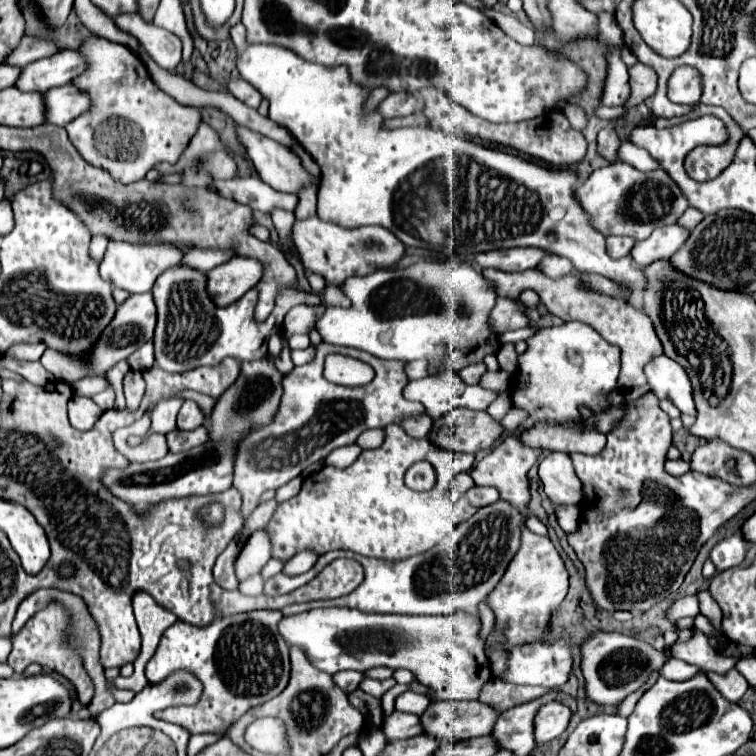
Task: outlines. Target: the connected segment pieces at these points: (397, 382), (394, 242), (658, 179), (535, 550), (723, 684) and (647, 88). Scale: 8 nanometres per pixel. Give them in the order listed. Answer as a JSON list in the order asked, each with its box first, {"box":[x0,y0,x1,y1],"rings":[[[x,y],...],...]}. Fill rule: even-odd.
[{"box":[232,343,424,513],"rings":[[[322,343],[316,347],[316,357],[312,363],[294,367],[282,381],[284,405],[272,417],[272,423],[250,429],[238,445],[234,453],[234,477],[232,485],[242,493],[244,513],[252,513],[256,509],[258,499],[268,489],[278,489],[298,477],[306,467],[324,459],[332,449],[352,445],[358,435],[366,429],[386,427],[396,423],[400,417],[422,413],[424,407],[420,403],[406,401],[402,395],[404,385],[408,383],[404,361],[396,359],[376,359],[354,347],[336,347]],[[330,353],[342,353],[370,363],[376,371],[372,383],[362,387],[342,387],[324,379],[324,359]]]},{"box":[292,215,406,287],"rings":[[[316,215],[310,217],[308,221],[296,221],[292,237],[306,271],[322,275],[326,285],[336,285],[336,287],[342,287],[348,277],[370,275],[376,269],[388,269],[396,265],[406,249],[404,243],[398,241],[398,237],[392,231],[382,229],[380,225],[366,225],[350,231],[334,223],[324,223]],[[368,241],[376,245],[368,249],[366,247]]]},{"box":[574,161,688,241],"rings":[[[622,161],[594,169],[590,177],[574,189],[574,197],[588,213],[590,225],[604,237],[628,235],[636,241],[650,237],[656,227],[672,225],[676,217],[688,209],[686,197],[662,169],[640,171]]]},{"box":[488,525,568,649],"rings":[[[524,525],[520,531],[520,549],[496,589],[488,595],[488,605],[496,615],[496,623],[506,635],[506,649],[542,639],[546,623],[568,593],[568,573],[550,539],[532,533]]]},{"box":[708,669,748,703],"rings":[[[730,669],[728,673],[720,675],[720,673],[712,673],[708,671],[708,679],[712,681],[712,685],[732,703],[738,703],[742,699],[742,695],[748,691],[748,681],[744,679],[744,675],[738,669]]]},{"box":[624,63,658,113],"rings":[[[634,63],[630,67],[630,97],[624,103],[624,111],[628,113],[632,107],[648,99],[656,91],[656,85],[658,85],[656,71],[644,63]]]}]

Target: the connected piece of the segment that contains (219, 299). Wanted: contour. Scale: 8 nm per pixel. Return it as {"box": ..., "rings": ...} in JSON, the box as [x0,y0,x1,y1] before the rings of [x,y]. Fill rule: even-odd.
{"box":[206,257,262,307],"rings":[[[234,257],[206,273],[206,291],[214,305],[226,307],[238,301],[262,277],[262,265],[256,259]]]}

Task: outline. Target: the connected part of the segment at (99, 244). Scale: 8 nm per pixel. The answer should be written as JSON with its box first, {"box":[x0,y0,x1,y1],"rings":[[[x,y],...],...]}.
{"box":[90,235,108,261],"rings":[[[100,235],[92,237],[92,241],[90,241],[90,257],[92,257],[94,261],[100,261],[100,259],[104,257],[106,245],[108,245],[108,239],[106,239],[106,237],[100,237]]]}

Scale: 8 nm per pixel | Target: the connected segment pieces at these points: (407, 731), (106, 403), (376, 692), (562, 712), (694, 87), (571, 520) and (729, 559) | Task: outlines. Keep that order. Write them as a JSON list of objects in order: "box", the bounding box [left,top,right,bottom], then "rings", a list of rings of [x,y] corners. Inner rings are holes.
[{"box":[382,711,422,741],"rings":[[[394,711],[382,721],[382,733],[386,741],[396,741],[396,739],[410,739],[422,733],[420,729],[420,717],[410,715],[410,713],[400,713]]]},{"box":[92,387,114,411],"rings":[[[110,387],[110,389],[106,389],[106,391],[98,393],[98,395],[94,395],[92,399],[94,399],[94,403],[96,403],[102,411],[108,411],[108,409],[114,407],[114,389]]]},{"box":[360,677,396,697],"rings":[[[390,677],[390,679],[384,679],[384,681],[376,681],[376,679],[364,679],[362,683],[360,683],[360,689],[364,691],[364,693],[368,693],[368,695],[372,695],[372,697],[382,697],[390,687],[394,687],[396,685],[396,681]]]},{"box":[534,701,570,743],"rings":[[[558,701],[542,705],[534,717],[534,739],[536,743],[548,743],[556,739],[570,721],[570,709]]]},{"box":[668,67,702,105],"rings":[[[678,67],[672,77],[668,79],[668,93],[670,101],[692,105],[692,99],[696,97],[700,103],[700,89],[702,89],[702,75],[696,67]]]},{"box":[556,505,580,533],"rings":[[[560,505],[556,507],[556,517],[558,517],[558,523],[560,527],[566,531],[566,533],[574,533],[578,529],[578,521],[580,521],[580,509],[576,505]]]},{"box":[710,533,748,571],"rings":[[[734,533],[732,537],[720,541],[712,553],[710,553],[710,561],[714,563],[716,571],[726,571],[730,567],[740,565],[740,561],[744,561],[744,553],[746,553],[748,543],[744,541],[742,533]]]}]

